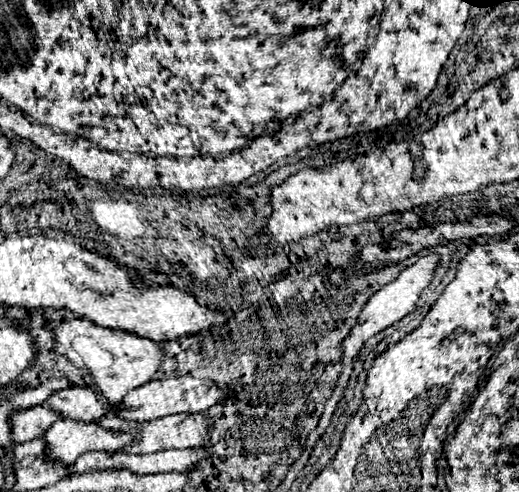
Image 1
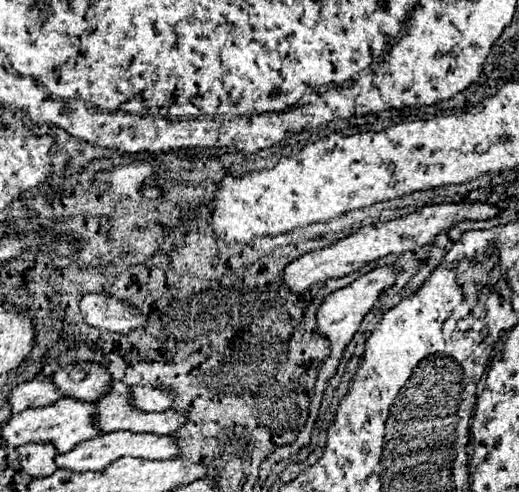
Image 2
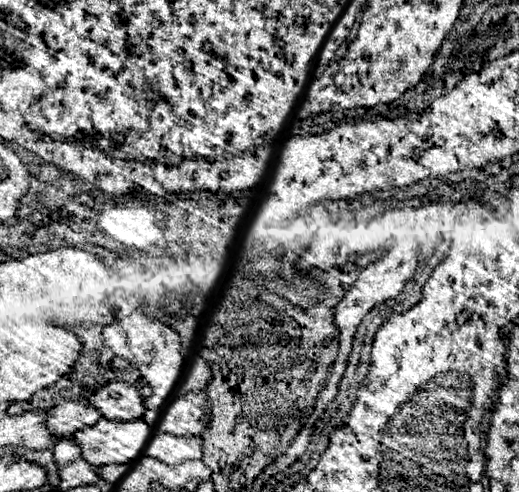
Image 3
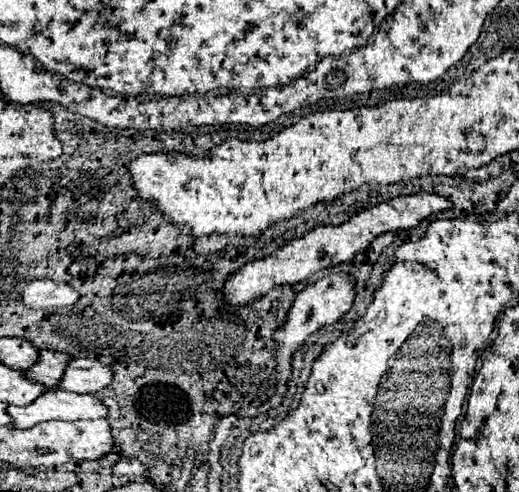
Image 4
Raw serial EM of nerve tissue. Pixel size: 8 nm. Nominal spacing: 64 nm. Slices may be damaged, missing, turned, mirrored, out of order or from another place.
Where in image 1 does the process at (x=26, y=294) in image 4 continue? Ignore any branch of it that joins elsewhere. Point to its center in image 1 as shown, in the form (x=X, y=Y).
(x=124, y=362)

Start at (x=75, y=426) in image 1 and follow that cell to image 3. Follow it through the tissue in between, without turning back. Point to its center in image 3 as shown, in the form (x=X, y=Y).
(x=111, y=441)

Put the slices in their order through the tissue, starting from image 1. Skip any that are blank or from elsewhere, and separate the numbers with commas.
1, 3, 2, 4

